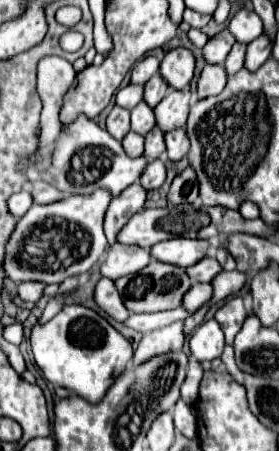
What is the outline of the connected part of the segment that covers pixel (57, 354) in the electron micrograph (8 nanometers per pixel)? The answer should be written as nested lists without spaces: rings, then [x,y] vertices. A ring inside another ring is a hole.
[[[67,304],[53,320],[35,324],[31,330],[31,350],[43,376],[57,386],[63,386],[89,402],[103,400],[107,388],[119,378],[119,372],[129,366],[133,348],[103,316],[81,304]]]

